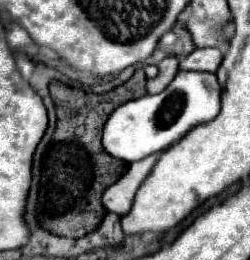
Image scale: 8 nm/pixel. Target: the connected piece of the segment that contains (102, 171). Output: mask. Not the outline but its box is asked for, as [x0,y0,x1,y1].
[30,67,146,239]

